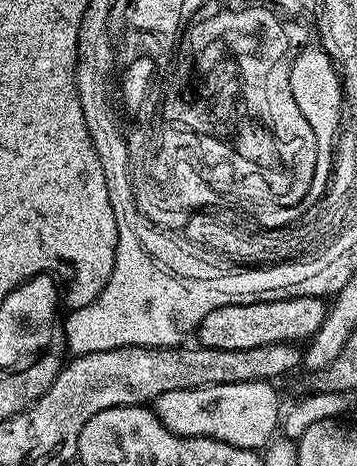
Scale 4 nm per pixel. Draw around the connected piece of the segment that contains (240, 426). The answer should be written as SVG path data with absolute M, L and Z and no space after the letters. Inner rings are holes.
M267 380L199 386L191 390L167 390L151 407L167 430L177 436L202 436L231 446L261 450L274 439L283 412L277 409L277 392Z

